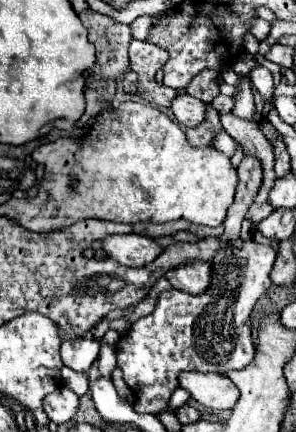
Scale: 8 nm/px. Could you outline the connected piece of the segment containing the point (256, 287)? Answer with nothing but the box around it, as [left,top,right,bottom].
[118,240,276,414]

